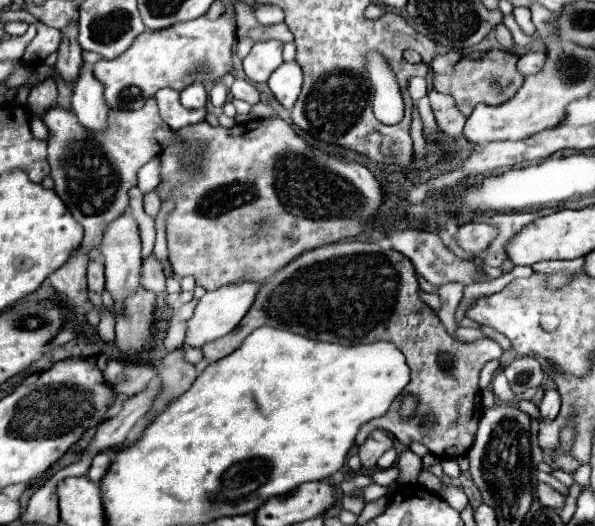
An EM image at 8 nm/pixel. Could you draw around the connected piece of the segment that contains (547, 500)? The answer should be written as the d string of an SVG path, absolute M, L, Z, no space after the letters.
M538 483L536 485L536 495L540 499L540 503L544 503L546 507L552 507L552 509L562 509L564 503L566 503L566 495L554 491L550 485L546 483Z

